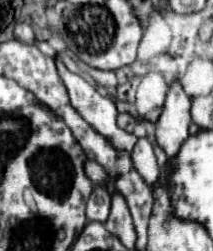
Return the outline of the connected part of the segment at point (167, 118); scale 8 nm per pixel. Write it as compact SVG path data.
M173 83L157 127L157 143L163 147L167 157L173 157L179 147L183 145L183 139L189 137L189 125L191 125L191 97L181 89L179 83Z

